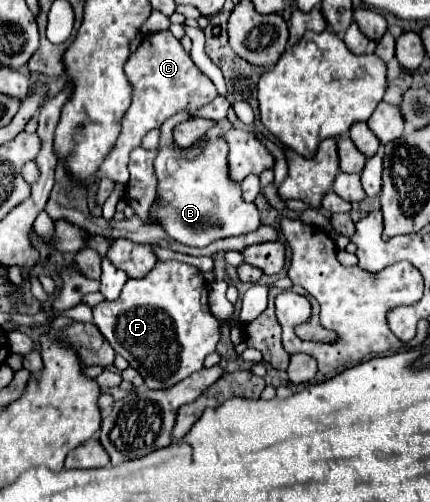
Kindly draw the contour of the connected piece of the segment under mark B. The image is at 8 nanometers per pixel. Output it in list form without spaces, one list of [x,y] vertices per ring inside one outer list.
[[[181,111],[161,125],[161,143],[159,155],[155,157],[155,171],[159,179],[157,187],[157,205],[153,207],[153,217],[157,223],[179,243],[191,247],[205,247],[211,241],[251,233],[261,225],[259,209],[255,203],[247,203],[241,197],[241,189],[235,181],[229,181],[227,169],[227,145],[221,139],[221,133],[231,129],[227,119],[219,121],[209,133],[209,143],[205,151],[189,161],[183,159],[173,143],[171,131],[177,121],[185,121],[190,117],[187,111]]]

